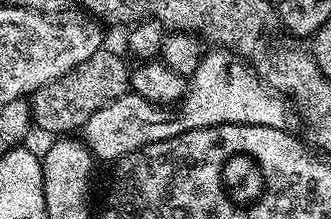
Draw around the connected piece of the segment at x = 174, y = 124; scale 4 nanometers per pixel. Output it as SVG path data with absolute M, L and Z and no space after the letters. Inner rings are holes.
M213 48L210 51L195 68L184 97L176 105L157 105L130 92L99 108L99 112L95 112L95 116L91 116L83 127L83 141L94 159L101 161L102 158L113 164L147 144L174 138L188 130L222 126L225 122L240 126L270 126L280 130L290 125L290 103L270 90L248 62L228 50Z

